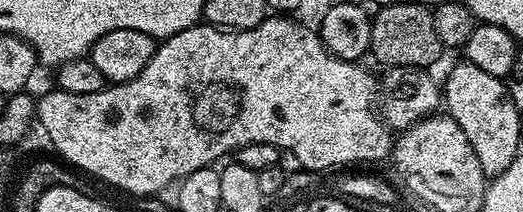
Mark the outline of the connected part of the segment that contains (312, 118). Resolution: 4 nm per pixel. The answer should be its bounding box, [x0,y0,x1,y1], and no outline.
[36,16,392,196]

